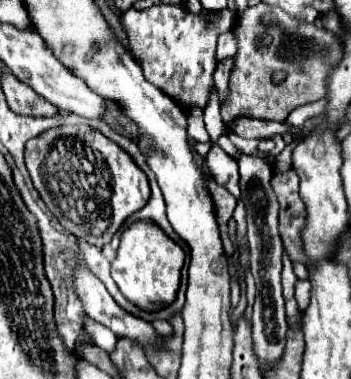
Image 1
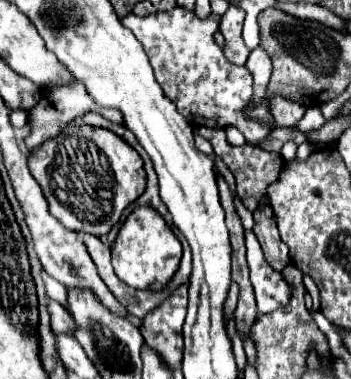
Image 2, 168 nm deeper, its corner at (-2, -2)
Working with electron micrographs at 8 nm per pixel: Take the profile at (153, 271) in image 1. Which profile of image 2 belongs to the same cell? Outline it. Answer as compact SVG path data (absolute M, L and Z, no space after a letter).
M136 207L122 223L112 247L112 265L116 275L134 289L162 289L178 271L182 245L170 225L152 207Z

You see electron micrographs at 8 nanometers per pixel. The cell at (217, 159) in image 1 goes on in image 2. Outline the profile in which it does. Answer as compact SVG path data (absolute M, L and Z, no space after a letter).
M246 231L246 249L248 249L246 257L248 257L250 281L254 285L258 313L270 313L286 306L290 299L290 285L264 259L260 243L252 231Z

